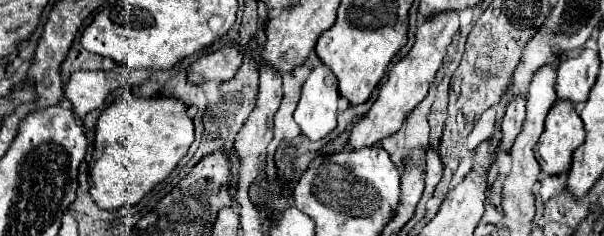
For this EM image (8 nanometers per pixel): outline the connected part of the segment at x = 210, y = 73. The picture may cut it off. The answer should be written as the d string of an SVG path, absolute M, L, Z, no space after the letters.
M225 45L209 55L199 57L189 69L187 77L191 83L203 83L203 81L229 81L237 69L243 63L243 53L237 45Z

